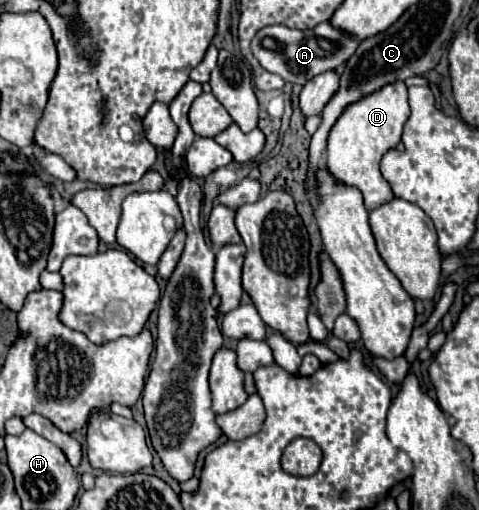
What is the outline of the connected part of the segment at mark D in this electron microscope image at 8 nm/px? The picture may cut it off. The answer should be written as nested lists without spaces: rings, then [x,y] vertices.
[[[397,81],[363,97],[355,105],[349,105],[329,133],[325,157],[327,169],[339,183],[357,187],[363,193],[363,203],[367,211],[373,211],[393,199],[391,185],[383,179],[379,163],[389,149],[399,145],[403,125],[407,119],[409,119],[407,87],[403,81]]]

